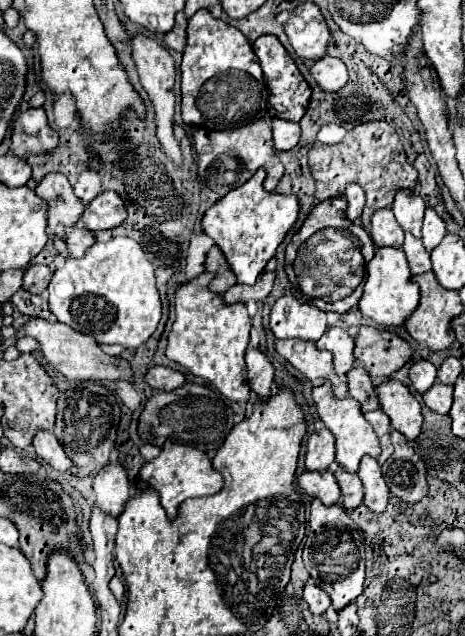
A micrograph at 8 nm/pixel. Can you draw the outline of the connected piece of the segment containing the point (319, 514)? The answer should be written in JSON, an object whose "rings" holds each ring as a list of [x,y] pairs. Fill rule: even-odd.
{"rings":[[[319,500],[311,502],[309,528],[311,528],[309,538],[303,548],[305,568],[315,580],[315,584],[329,594],[333,608],[341,610],[345,604],[349,604],[363,592],[365,580],[363,536],[341,506],[325,506]]]}

